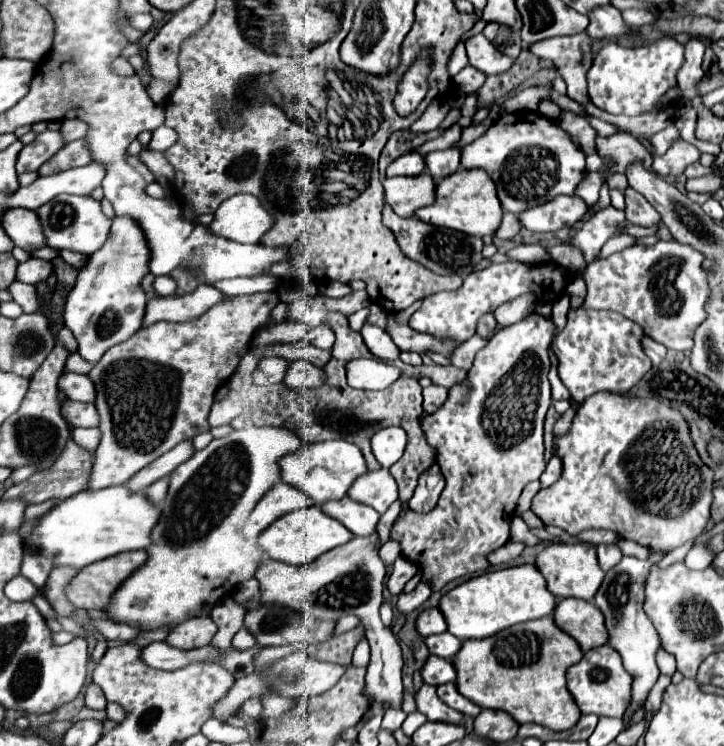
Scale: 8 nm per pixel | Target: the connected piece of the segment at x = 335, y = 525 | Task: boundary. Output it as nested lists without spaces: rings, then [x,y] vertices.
[[[309,506],[291,514],[281,516],[279,520],[275,520],[267,530],[263,530],[259,534],[259,546],[273,558],[285,564],[311,564],[315,562],[321,554],[349,542],[353,538],[353,534],[335,518],[327,516],[321,508],[317,506]]]

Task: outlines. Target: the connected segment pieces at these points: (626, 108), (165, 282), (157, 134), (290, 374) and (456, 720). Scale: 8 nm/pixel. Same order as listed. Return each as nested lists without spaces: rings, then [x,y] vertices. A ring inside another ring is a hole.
[[[665,38],[643,48],[625,48],[617,43],[609,43],[596,54],[587,73],[589,100],[605,112],[625,116],[657,114],[671,106],[677,108],[679,102],[675,104],[665,102],[665,94],[677,86],[677,72],[681,66],[683,66],[683,44],[679,44],[677,40]],[[619,74],[621,82],[605,82]]]
[[[157,276],[153,282],[153,290],[159,296],[171,296],[175,292],[175,282],[169,276]]]
[[[163,124],[163,126],[159,126],[159,128],[153,130],[153,138],[151,138],[151,142],[149,142],[147,148],[151,148],[151,150],[167,150],[167,148],[171,148],[175,142],[177,142],[175,130],[171,130],[169,126]]]
[[[307,360],[291,362],[287,368],[287,374],[285,374],[285,384],[295,390],[317,386],[321,380],[323,380],[323,370],[313,366]]]
[[[423,684],[415,692],[415,702],[417,702],[417,710],[423,712],[427,716],[427,720],[431,720],[431,722],[449,722],[449,724],[461,724],[463,722],[463,714],[447,708],[447,704],[439,700],[435,686]]]

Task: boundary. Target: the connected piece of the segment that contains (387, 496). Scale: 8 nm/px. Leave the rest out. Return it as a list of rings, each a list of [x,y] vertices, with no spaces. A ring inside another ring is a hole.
[[[385,468],[379,472],[367,472],[363,474],[363,478],[357,478],[355,486],[351,486],[349,498],[367,504],[383,514],[391,506],[391,502],[397,500],[395,478]]]

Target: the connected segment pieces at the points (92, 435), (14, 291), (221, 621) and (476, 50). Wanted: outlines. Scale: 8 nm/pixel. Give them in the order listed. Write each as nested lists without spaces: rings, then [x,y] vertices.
[[[73,428],[71,438],[75,444],[79,444],[83,450],[87,452],[95,452],[95,448],[99,446],[101,434],[97,428]]]
[[[15,280],[15,282],[11,282],[11,286],[7,290],[13,296],[13,300],[23,308],[23,312],[39,310],[39,300],[35,296],[35,286]]]
[[[225,596],[221,598],[213,612],[211,618],[217,624],[219,632],[213,638],[213,646],[219,646],[221,650],[229,650],[231,648],[231,638],[237,634],[237,630],[243,626],[243,618],[245,618],[247,610],[233,598],[233,596]]]
[[[477,34],[465,42],[469,64],[477,70],[481,70],[487,76],[507,72],[513,66],[513,58],[497,50],[483,34]]]

